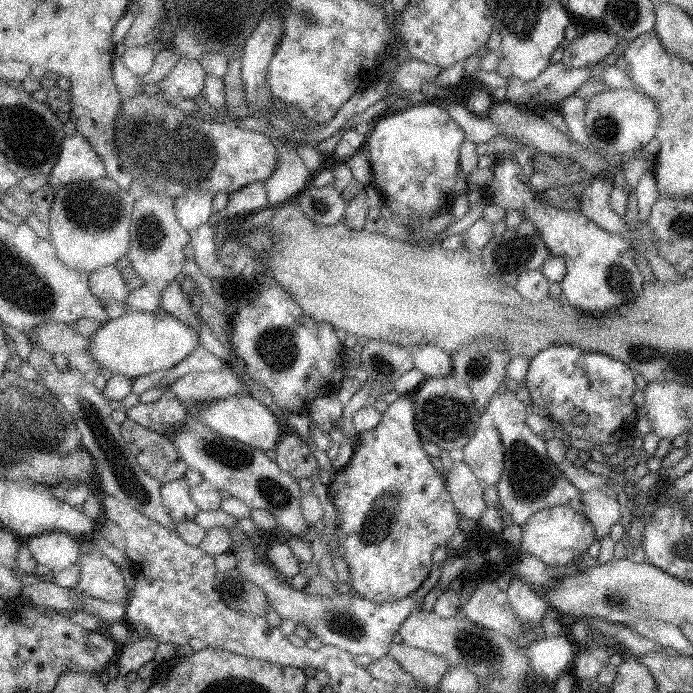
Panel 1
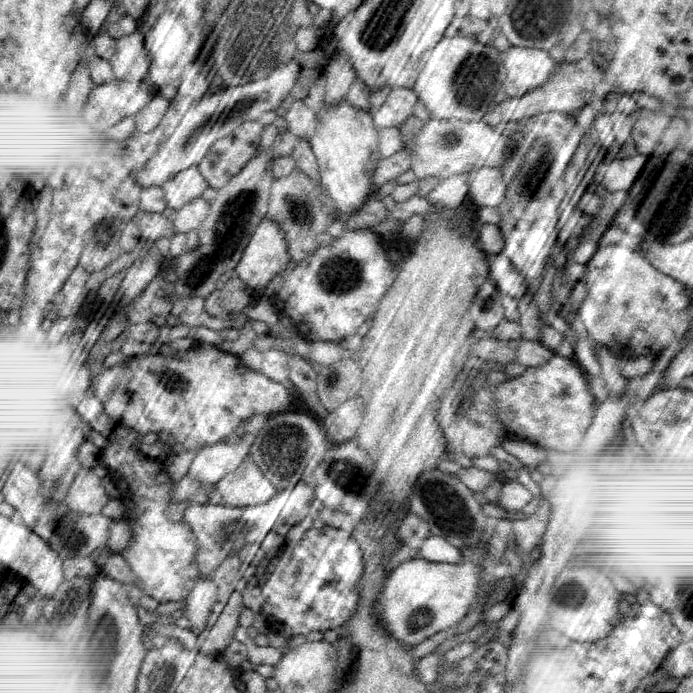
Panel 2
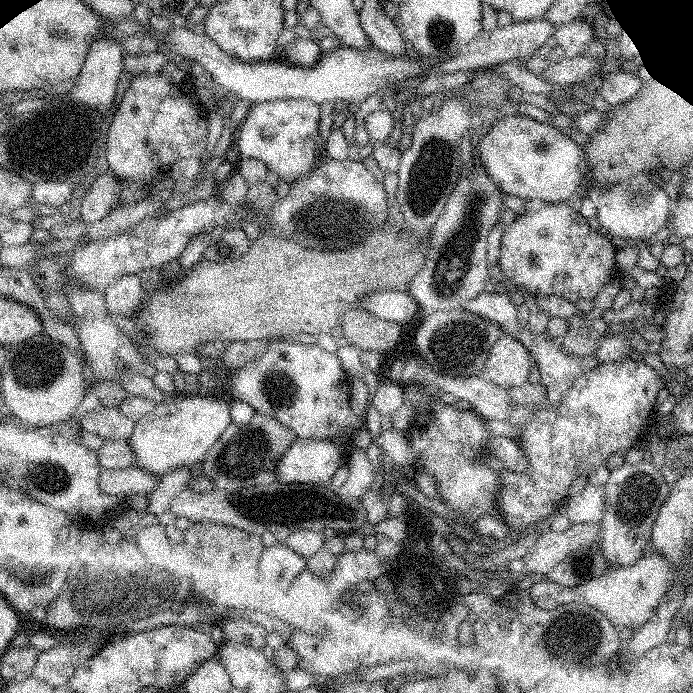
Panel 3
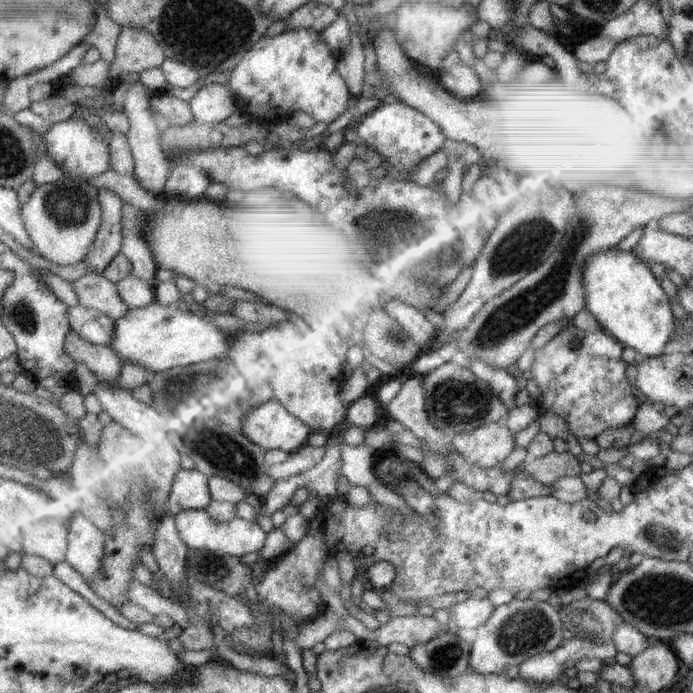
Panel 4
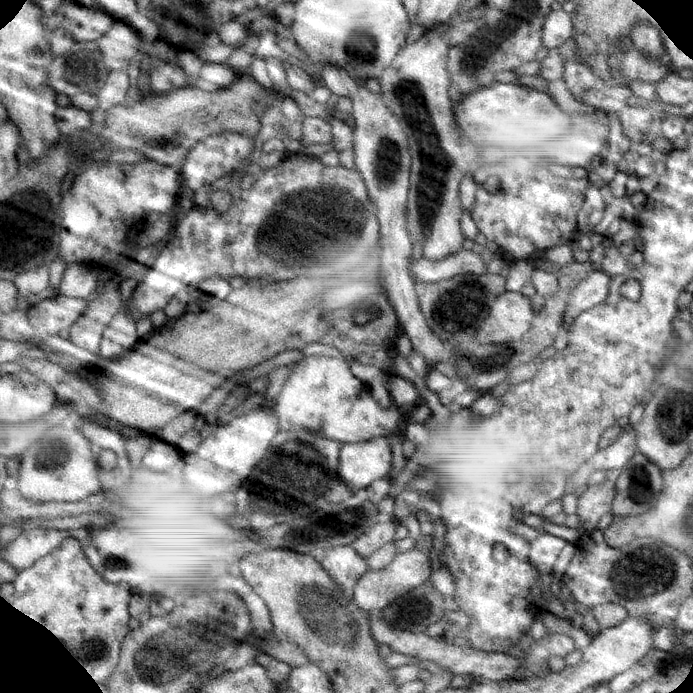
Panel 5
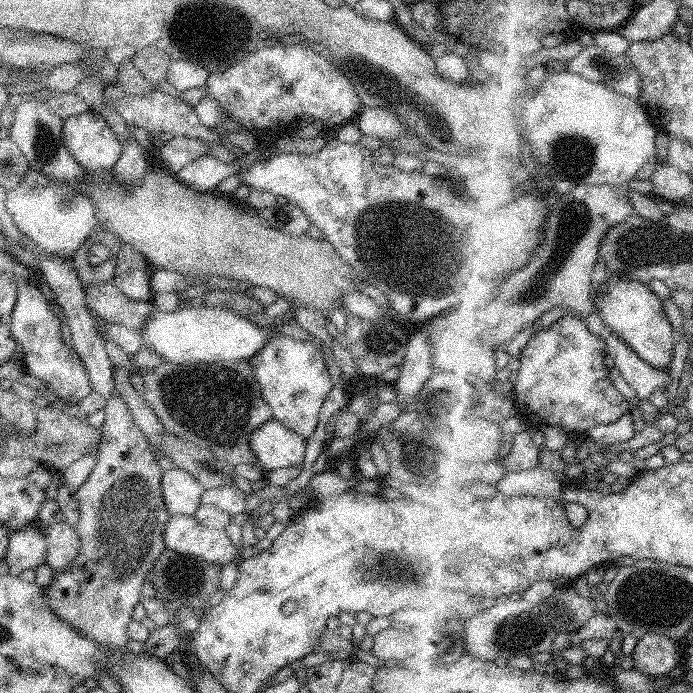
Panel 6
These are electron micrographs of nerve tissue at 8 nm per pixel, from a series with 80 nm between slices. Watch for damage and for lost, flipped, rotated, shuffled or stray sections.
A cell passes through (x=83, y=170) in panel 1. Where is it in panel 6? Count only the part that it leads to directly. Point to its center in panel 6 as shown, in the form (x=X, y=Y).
(x=93, y=141)

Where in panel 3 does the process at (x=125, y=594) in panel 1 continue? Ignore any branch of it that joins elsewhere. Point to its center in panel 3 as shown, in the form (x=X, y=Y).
(x=250, y=668)

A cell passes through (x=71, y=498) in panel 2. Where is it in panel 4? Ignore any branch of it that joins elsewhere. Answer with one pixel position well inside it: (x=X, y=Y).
(x=471, y=614)

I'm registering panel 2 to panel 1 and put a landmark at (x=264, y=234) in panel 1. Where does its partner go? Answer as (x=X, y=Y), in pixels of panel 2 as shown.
(x=455, y=259)

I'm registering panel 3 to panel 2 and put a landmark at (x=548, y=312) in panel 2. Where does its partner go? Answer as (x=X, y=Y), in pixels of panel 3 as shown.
(x=208, y=187)

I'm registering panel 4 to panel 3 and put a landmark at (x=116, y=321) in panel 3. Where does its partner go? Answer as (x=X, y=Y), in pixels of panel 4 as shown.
(x=163, y=213)

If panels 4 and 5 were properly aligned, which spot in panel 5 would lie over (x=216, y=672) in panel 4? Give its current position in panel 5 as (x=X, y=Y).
(x=502, y=671)

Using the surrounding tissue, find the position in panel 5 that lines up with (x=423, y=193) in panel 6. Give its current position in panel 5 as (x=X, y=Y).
(x=278, y=182)

